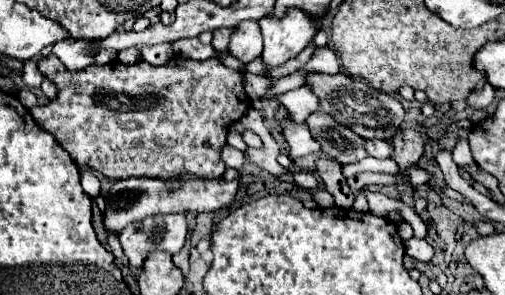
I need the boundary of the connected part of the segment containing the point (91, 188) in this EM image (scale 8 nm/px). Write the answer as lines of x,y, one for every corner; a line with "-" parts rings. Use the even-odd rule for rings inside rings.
83,172
80,175
80,182
84,192
92,198
100,194
101,183
93,172

